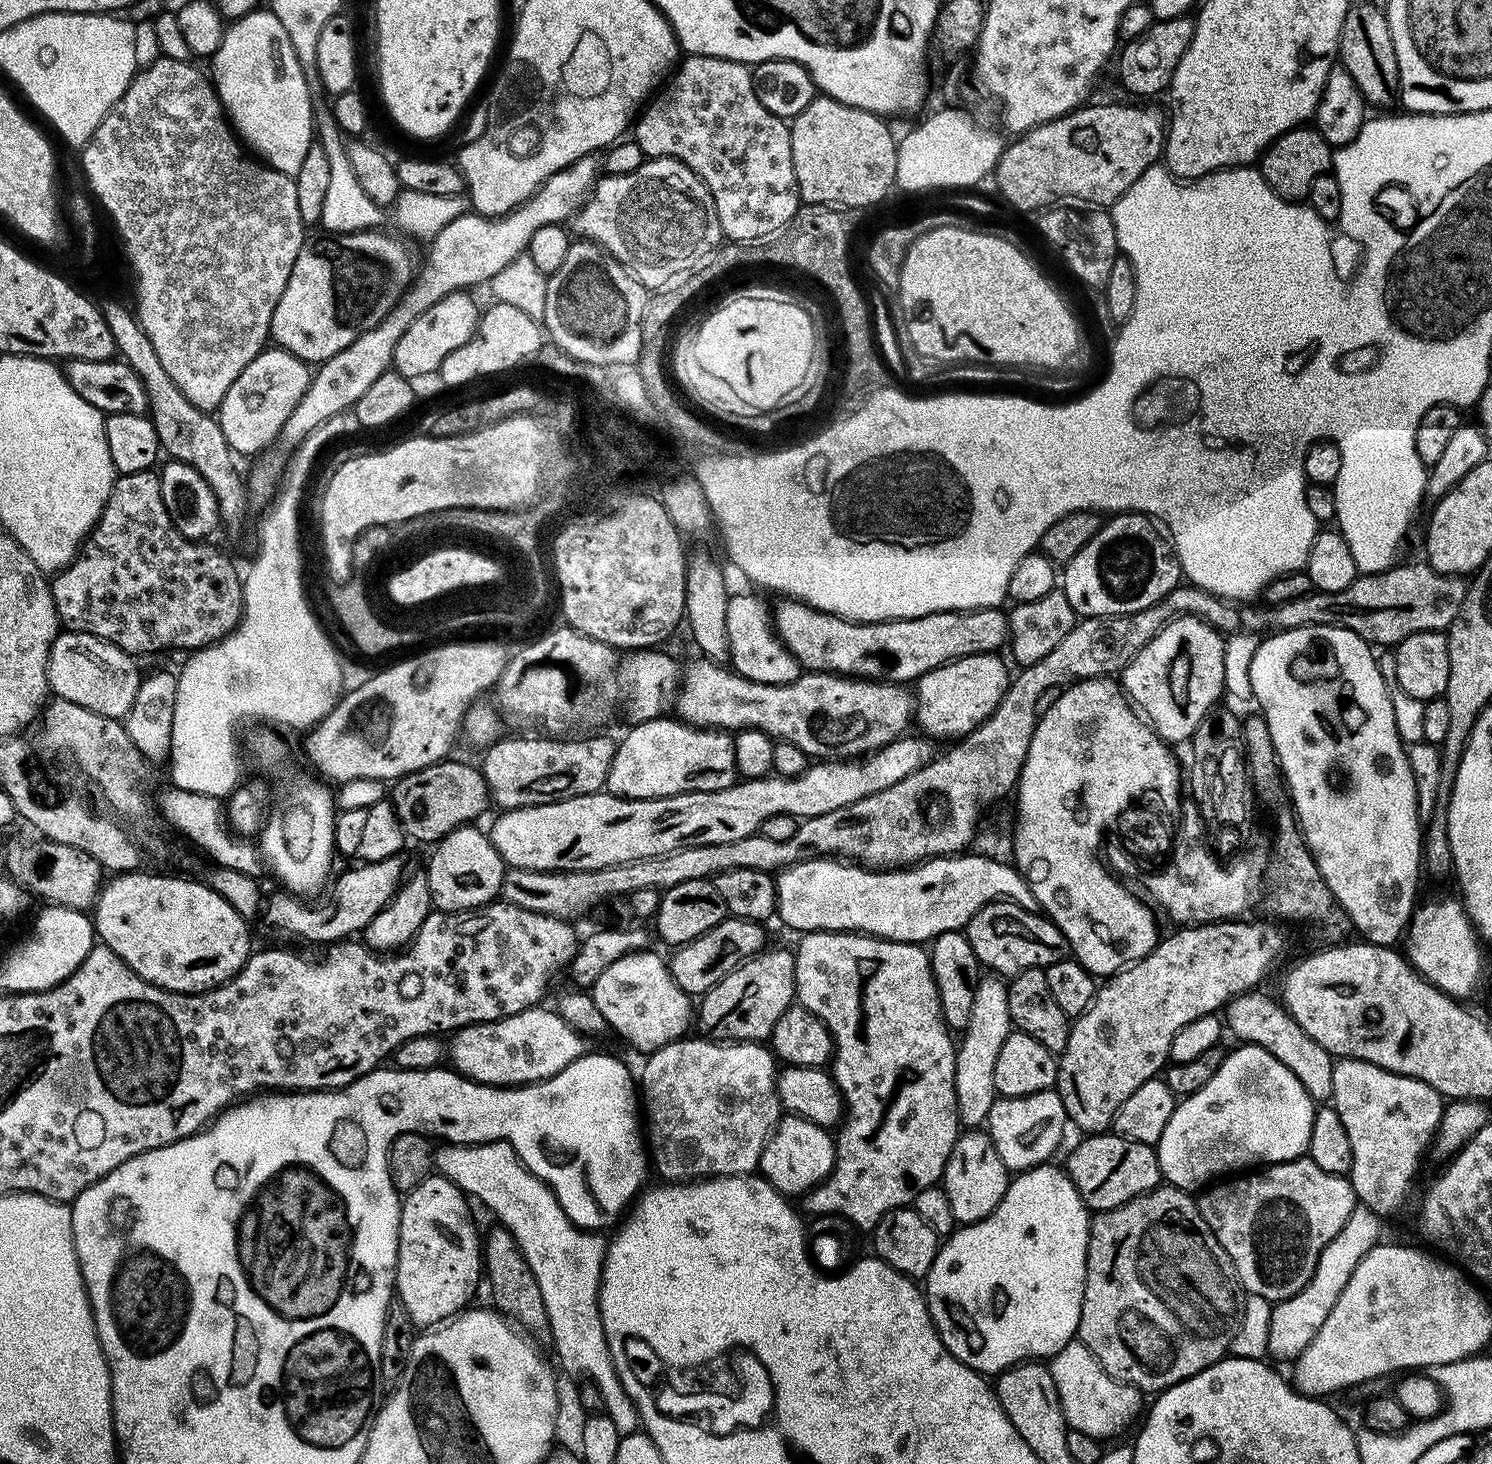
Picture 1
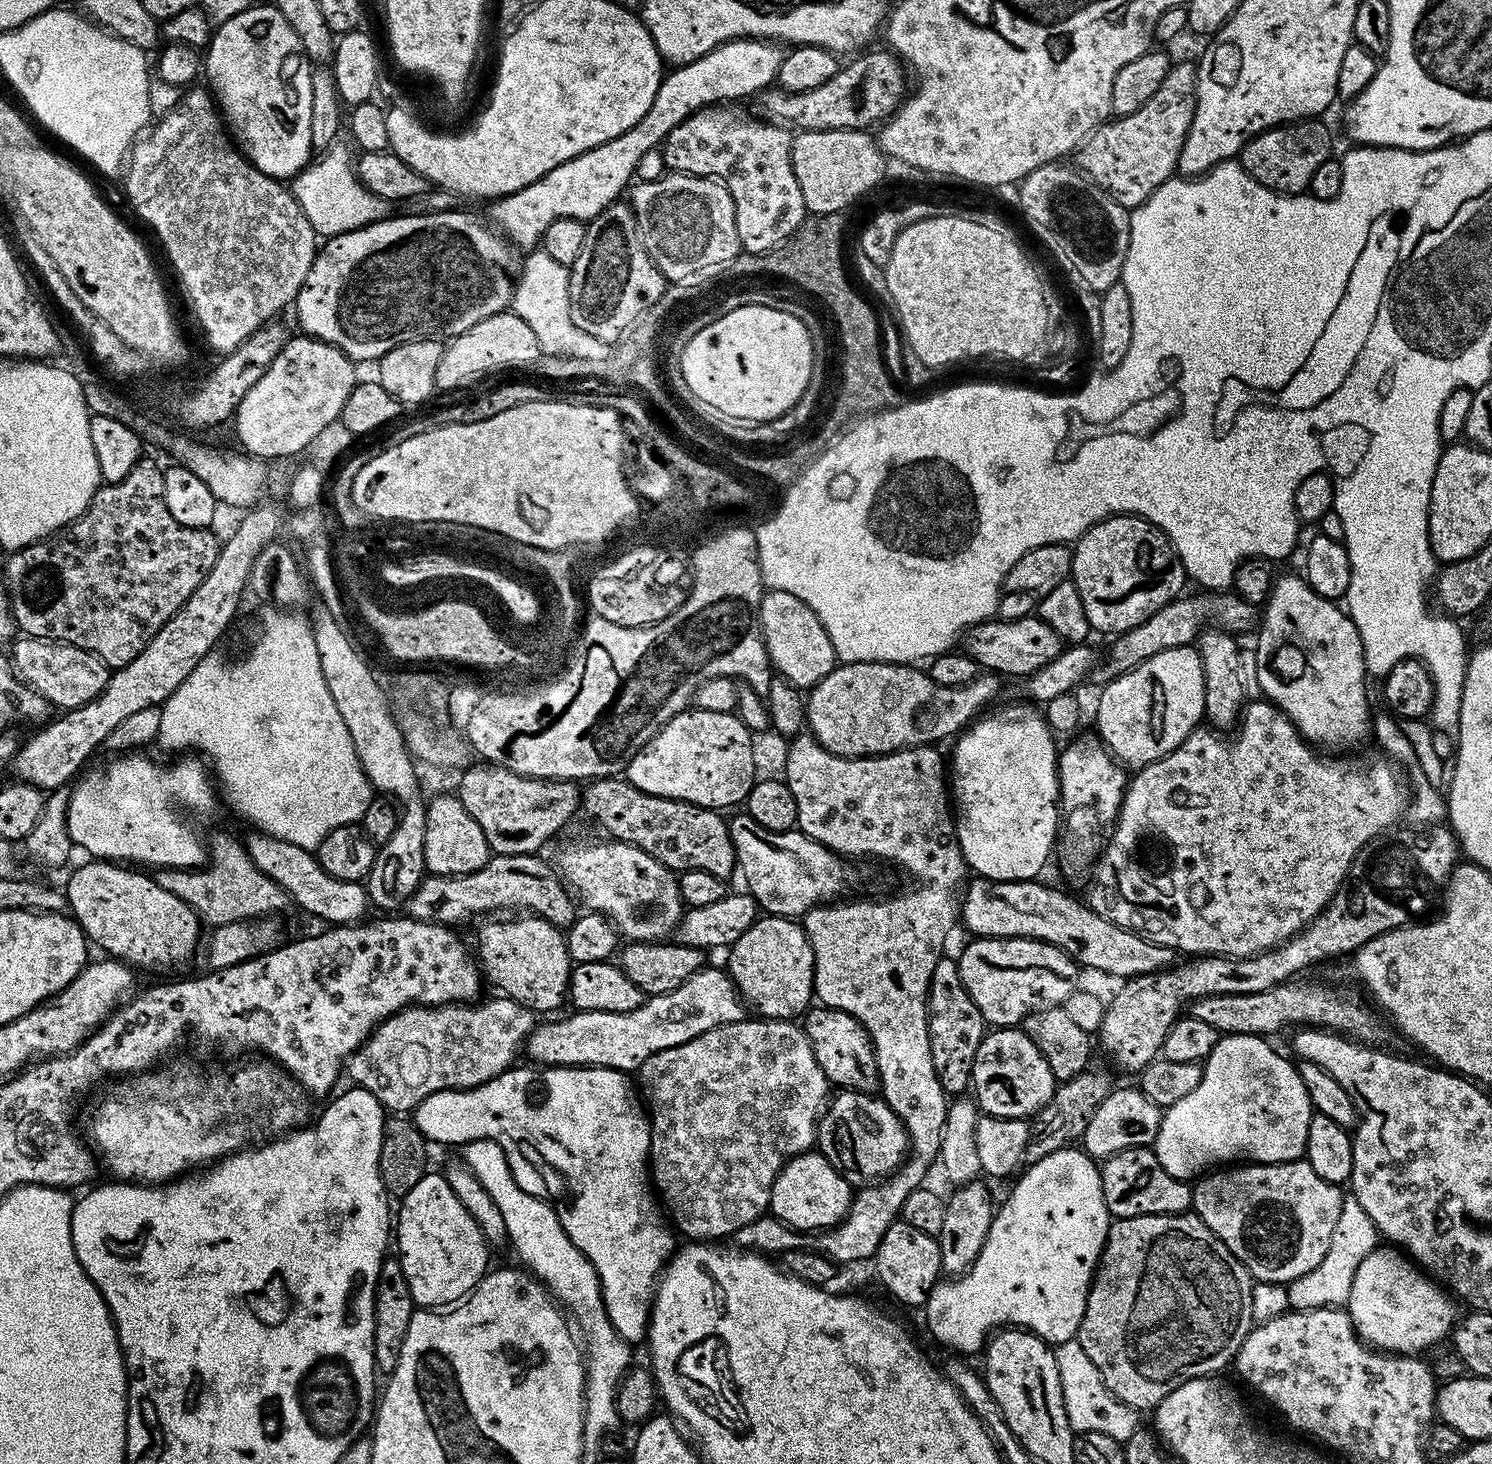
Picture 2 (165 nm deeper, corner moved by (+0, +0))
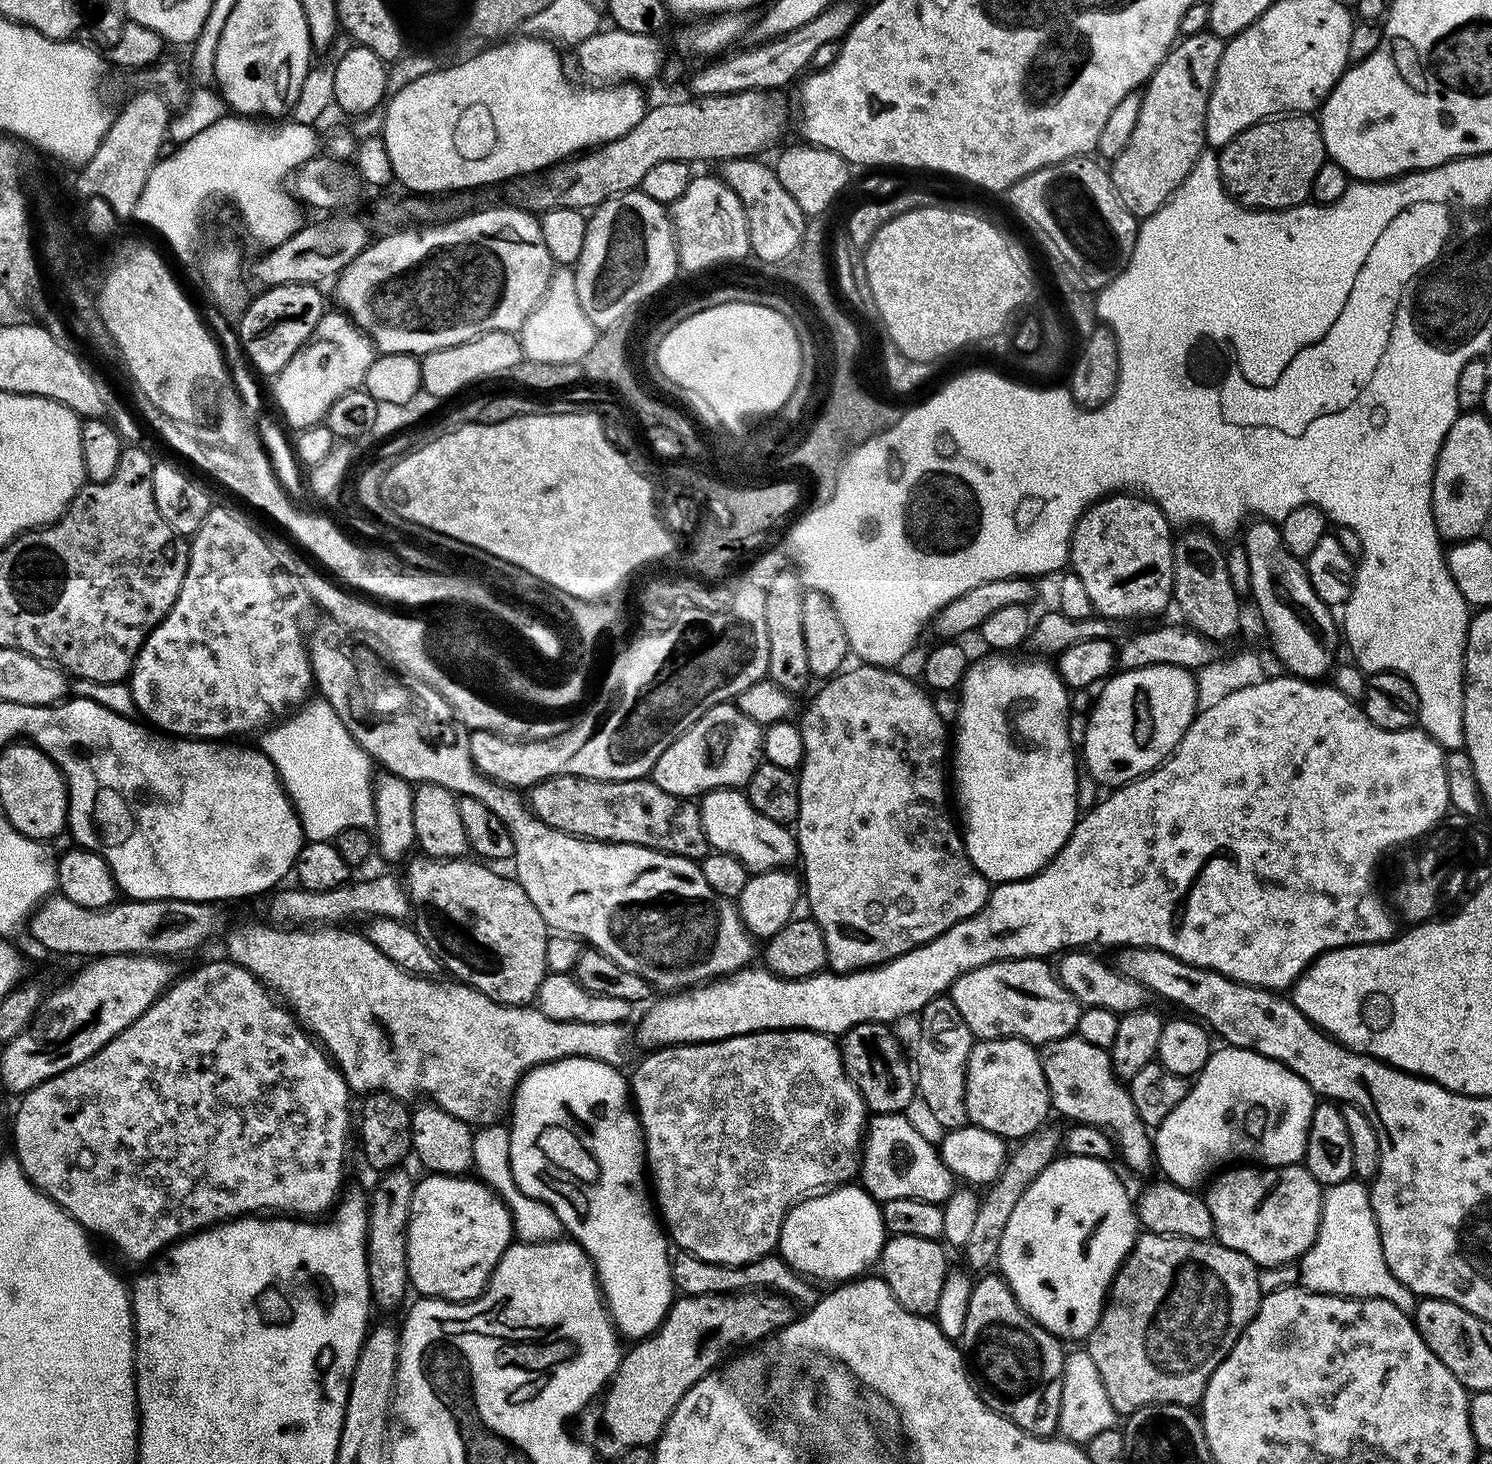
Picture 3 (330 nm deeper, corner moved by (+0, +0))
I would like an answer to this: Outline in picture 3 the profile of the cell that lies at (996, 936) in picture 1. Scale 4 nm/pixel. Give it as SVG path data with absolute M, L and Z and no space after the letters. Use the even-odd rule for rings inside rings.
M1022 958L1021 960L999 960L993 964L983 964L958 978L951 986L950 995L962 1022L970 1026L976 1040L1005 1040L1011 1036L1015 1040L1025 1040L1033 1046L1043 1046L1061 1040L1075 1033L1082 1005L1062 986L1059 975L1047 959Z

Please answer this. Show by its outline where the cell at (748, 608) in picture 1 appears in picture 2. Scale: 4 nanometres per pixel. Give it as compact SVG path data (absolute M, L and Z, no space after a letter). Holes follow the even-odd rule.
M777 588L765 591L760 599L760 625L769 662L779 679L798 689L810 690L838 667L834 642L830 642L826 626L822 626L818 614L802 598L794 598L794 594Z

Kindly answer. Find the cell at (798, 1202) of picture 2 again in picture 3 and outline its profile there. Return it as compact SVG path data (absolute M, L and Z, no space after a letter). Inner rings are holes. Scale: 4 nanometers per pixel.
M849 1182L838 1188L829 1188L817 1195L809 1196L788 1210L782 1222L778 1254L784 1263L792 1267L793 1273L821 1280L824 1286L837 1286L855 1280L867 1273L877 1263L884 1248L886 1229L881 1205L863 1187Z

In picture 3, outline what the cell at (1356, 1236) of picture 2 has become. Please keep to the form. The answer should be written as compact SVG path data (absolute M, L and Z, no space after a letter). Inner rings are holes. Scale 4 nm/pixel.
M1349 1178L1338 1182L1337 1184L1330 1184L1324 1188L1324 1197L1322 1198L1322 1214L1320 1215L1320 1225L1318 1226L1318 1234L1316 1241L1310 1246L1310 1250L1306 1250L1306 1254L1301 1256L1298 1263L1300 1266L1300 1284L1307 1288L1310 1292L1321 1292L1327 1296L1352 1296L1355 1300L1389 1300L1394 1306L1398 1306L1398 1310L1407 1312L1409 1314L1415 1313L1418 1297L1416 1293L1412 1292L1402 1282L1398 1282L1398 1278L1394 1278L1394 1274L1386 1266L1386 1258L1382 1254L1382 1242L1378 1234L1378 1226L1374 1218L1374 1210L1372 1203L1368 1197L1370 1191L1369 1185L1363 1180Z

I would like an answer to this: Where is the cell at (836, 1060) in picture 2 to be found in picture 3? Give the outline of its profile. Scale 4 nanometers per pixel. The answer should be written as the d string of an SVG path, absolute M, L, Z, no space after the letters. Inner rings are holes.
M862 1022L846 1030L838 1040L845 1074L850 1078L852 1085L859 1090L865 1109L878 1116L895 1112L907 1113L912 1099L915 1101L918 1096L913 1065L909 1057L908 1060L904 1057L904 1052L900 1049L892 1030L887 1024Z

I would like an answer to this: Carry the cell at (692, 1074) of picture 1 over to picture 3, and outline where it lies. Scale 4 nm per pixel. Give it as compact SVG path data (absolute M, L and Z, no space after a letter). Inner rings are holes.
M793 1030L790 1032L755 1032L754 1034L742 1034L734 1038L725 1040L710 1040L707 1044L678 1044L675 1046L661 1046L647 1053L648 1057L630 1072L630 1096L634 1101L634 1111L640 1118L640 1127L644 1130L644 1151L646 1153L646 1168L650 1173L650 1184L654 1189L654 1204L658 1209L659 1219L670 1237L671 1243L681 1252L689 1252L706 1262L715 1264L729 1264L737 1268L739 1264L749 1264L755 1260L760 1260L764 1256L773 1255L777 1251L780 1242L780 1231L782 1222L786 1218L788 1210L802 1200L807 1200L809 1196L817 1195L829 1188L838 1188L857 1179L860 1170L860 1158L862 1155L862 1145L866 1128L866 1109L864 1100L860 1096L859 1090L850 1082L850 1078L845 1074L840 1057L840 1049L837 1041L831 1036L825 1036L822 1032L802 1032Z

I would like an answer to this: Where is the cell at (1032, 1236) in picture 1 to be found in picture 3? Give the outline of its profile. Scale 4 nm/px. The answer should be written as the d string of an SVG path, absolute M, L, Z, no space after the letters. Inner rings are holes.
M1069 1155L1053 1160L1018 1198L1018 1206L1014 1206L1000 1239L999 1275L1010 1286L1021 1310L1064 1342L1083 1341L1098 1326L1108 1287L1136 1245L1138 1221L1133 1197L1128 1197L1123 1182L1108 1166L1102 1160Z

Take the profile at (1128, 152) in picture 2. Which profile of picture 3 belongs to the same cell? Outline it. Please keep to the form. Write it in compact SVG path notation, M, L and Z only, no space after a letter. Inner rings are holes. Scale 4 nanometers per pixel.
M1207 30L1183 37L1172 45L1168 56L1157 66L1143 89L1142 114L1138 114L1138 126L1134 126L1130 142L1126 142L1126 150L1122 150L1122 154L1118 154L1110 164L1114 190L1118 198L1122 198L1122 206L1126 206L1132 216L1147 218L1155 214L1180 189L1194 162L1198 162L1200 155L1206 151L1206 110L1224 46L1225 41Z

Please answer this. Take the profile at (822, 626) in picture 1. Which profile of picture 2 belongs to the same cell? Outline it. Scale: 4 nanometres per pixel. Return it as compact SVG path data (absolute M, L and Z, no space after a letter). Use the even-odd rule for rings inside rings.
M1036 614L1021 620L986 620L983 624L975 624L973 628L968 629L963 640L963 651L971 656L981 669L997 673L1004 678L1026 678L1042 670L1046 662L1054 662L1054 658L1058 658L1062 651L1060 636L1054 634L1054 630L1050 630L1050 626L1046 626L1046 622L1042 622Z

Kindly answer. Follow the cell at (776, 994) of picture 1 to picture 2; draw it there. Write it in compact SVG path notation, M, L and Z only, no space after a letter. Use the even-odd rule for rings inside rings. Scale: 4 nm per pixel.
M761 915L734 942L731 948L727 949L728 965L726 971L736 983L736 991L740 999L744 1001L749 1009L752 1008L757 1017L765 1020L790 1020L795 1021L803 1017L814 1000L814 970L816 959L814 958L814 946L810 946L810 938L806 934L803 923L799 919L790 916Z

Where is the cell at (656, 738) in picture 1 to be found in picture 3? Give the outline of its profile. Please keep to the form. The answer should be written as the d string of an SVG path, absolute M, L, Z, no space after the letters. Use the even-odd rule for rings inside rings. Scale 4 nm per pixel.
M725 702L714 706L710 710L706 710L706 714L702 718L698 718L698 722L694 722L694 726L690 726L684 731L675 742L666 750L666 754L662 754L662 758L658 758L658 762L653 766L650 778L658 786L662 786L662 790L666 790L666 794L674 794L675 796L683 796L685 798L700 798L706 792L713 792L719 788L743 789L749 778L754 774L754 770L762 763L762 728L761 725L754 723L750 718L746 718L742 714L742 710L737 708L735 703Z

